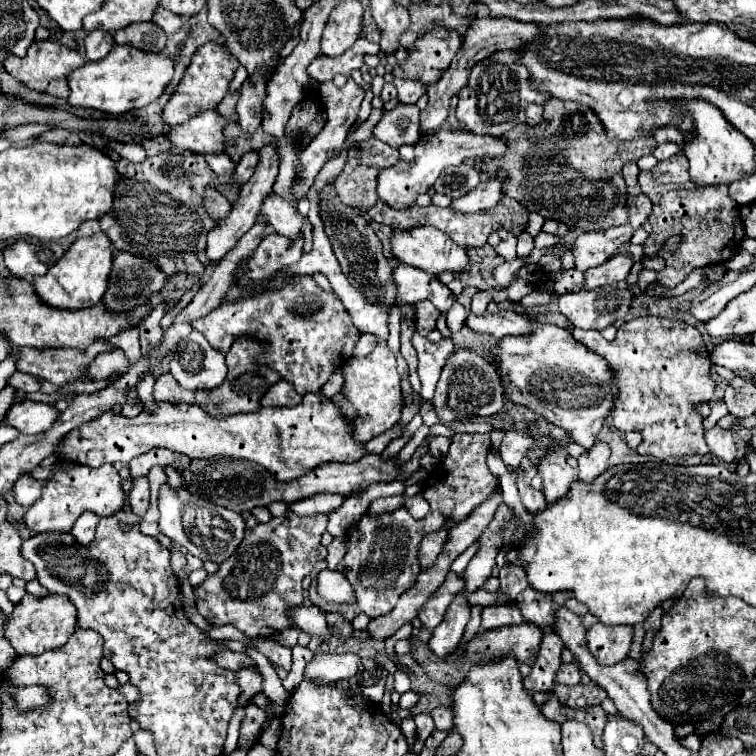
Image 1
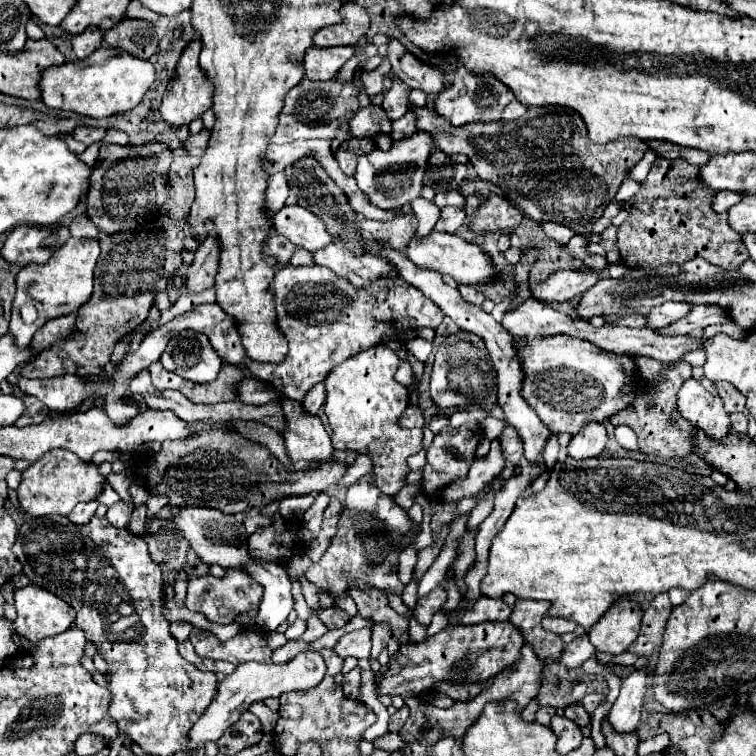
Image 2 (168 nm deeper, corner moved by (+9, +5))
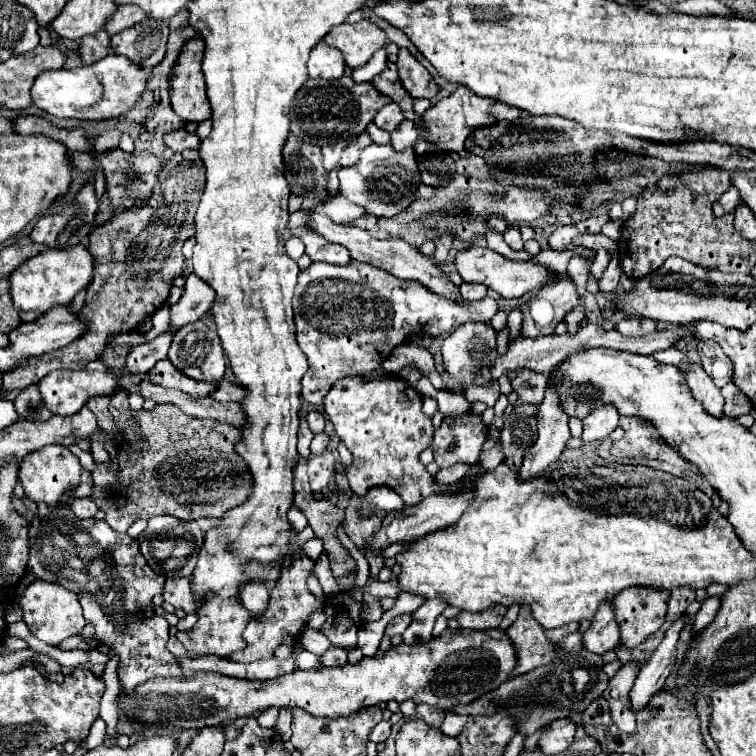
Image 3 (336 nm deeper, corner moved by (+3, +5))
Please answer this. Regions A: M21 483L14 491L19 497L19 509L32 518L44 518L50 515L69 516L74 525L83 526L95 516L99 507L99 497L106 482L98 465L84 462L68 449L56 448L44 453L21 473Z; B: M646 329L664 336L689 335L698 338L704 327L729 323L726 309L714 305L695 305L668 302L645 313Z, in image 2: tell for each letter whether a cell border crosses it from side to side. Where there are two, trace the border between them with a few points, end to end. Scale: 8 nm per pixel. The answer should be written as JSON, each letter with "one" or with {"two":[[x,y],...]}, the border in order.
{"A":{"two":[[97,500],[79,502],[67,515]]},"B":{"two":[[690,306],[685,316],[675,319],[658,331]]}}

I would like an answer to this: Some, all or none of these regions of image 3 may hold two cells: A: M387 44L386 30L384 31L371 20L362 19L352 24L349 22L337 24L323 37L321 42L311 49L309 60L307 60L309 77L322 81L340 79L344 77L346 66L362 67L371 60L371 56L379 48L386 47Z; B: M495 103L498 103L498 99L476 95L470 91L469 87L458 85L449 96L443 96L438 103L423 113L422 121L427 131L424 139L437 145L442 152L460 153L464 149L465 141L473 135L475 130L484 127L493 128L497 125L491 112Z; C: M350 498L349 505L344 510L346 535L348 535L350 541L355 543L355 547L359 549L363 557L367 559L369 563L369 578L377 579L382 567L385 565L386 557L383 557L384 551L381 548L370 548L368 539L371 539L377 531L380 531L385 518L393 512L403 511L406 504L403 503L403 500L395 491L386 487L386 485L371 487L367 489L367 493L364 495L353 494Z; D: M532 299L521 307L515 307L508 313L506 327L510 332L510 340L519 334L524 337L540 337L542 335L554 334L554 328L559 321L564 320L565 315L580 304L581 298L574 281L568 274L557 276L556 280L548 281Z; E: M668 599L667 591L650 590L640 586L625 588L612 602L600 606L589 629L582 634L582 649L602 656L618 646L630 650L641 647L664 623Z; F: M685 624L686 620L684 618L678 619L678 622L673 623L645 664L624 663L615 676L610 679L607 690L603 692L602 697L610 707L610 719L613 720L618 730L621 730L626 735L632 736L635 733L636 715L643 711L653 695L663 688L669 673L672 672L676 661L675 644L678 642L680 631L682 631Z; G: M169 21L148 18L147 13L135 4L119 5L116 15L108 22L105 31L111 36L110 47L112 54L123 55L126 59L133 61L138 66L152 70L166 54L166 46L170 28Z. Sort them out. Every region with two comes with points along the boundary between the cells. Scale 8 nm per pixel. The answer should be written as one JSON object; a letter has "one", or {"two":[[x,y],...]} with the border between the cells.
{"A":{"two":[[322,40],[341,52],[346,65]]},"B":"one","C":"one","D":{"two":[[520,307],[521,321],[520,334]]},"E":{"two":[[612,602],[613,617],[617,626],[618,645]]},"F":{"two":[[640,665],[628,692],[629,709],[635,716]]},"G":{"two":[[147,18],[122,30],[118,30],[111,36]]}}

